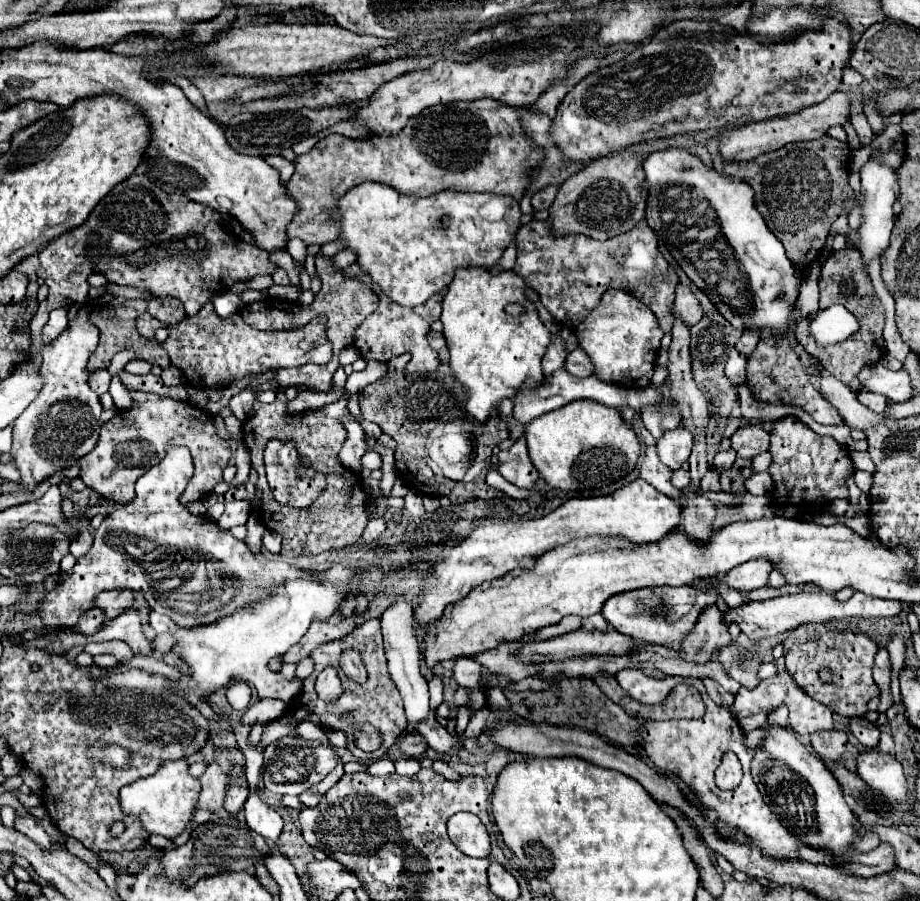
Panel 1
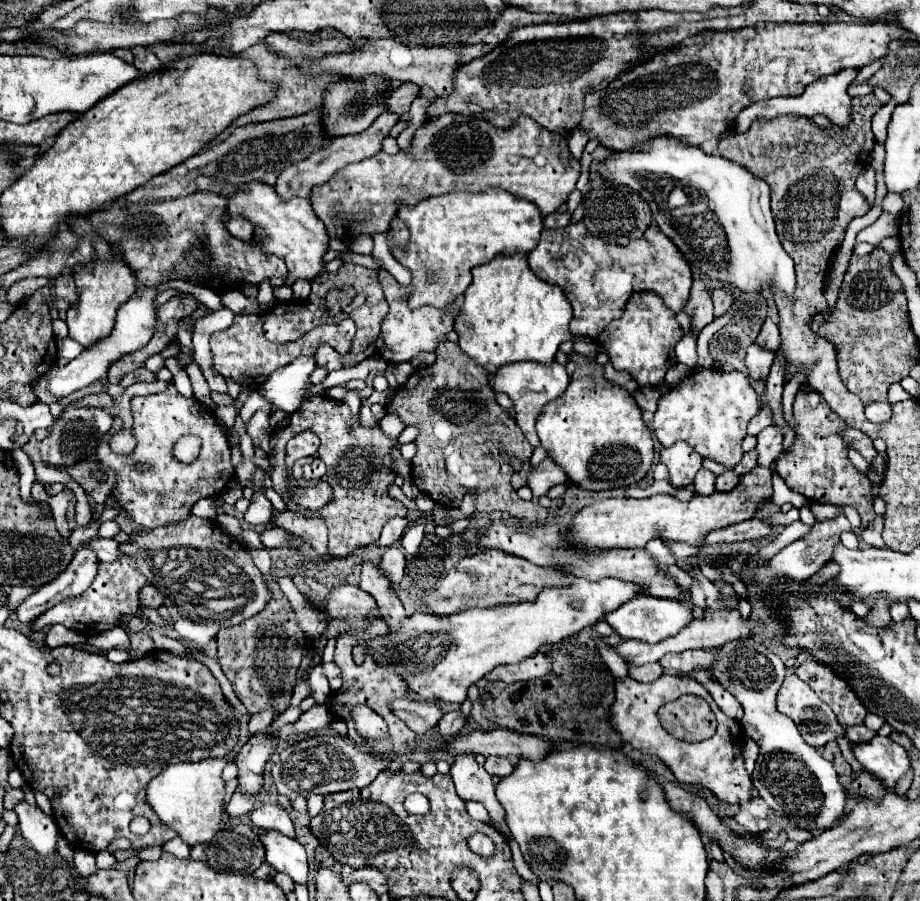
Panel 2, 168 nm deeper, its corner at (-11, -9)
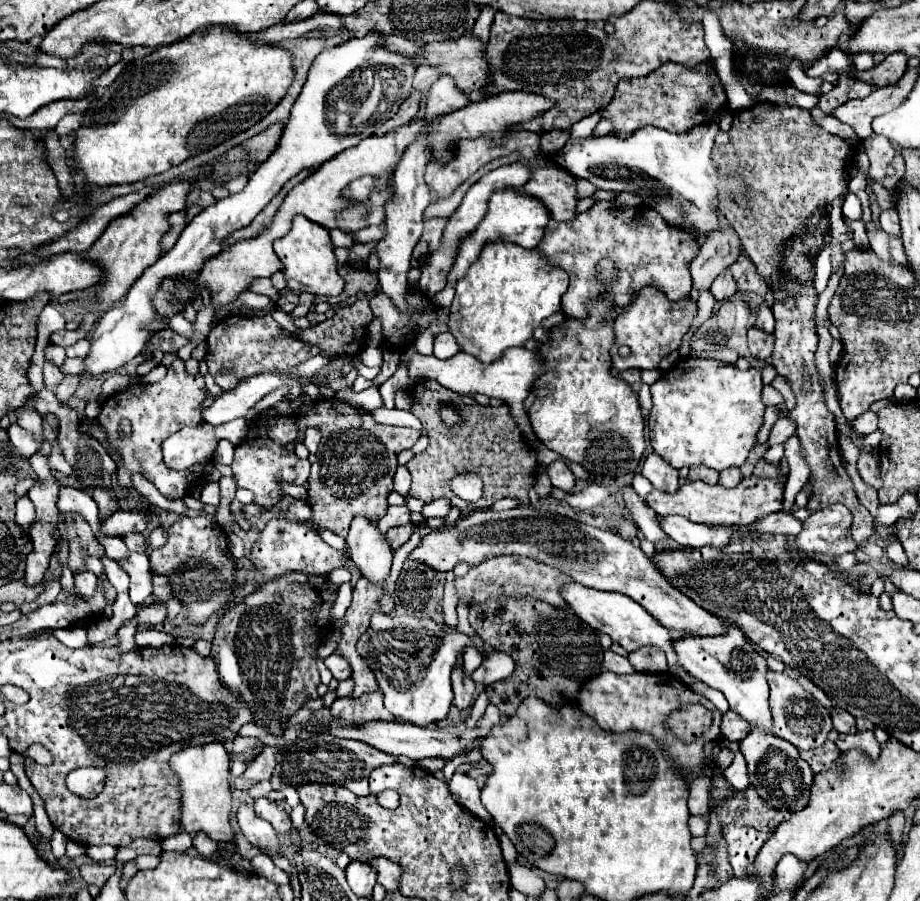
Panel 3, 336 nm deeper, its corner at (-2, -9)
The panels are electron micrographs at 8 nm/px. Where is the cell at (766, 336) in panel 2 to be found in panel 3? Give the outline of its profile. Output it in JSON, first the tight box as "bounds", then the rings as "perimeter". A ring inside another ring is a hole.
{"bounds":[755,302,775,332],"perimeter":[[[765,302],[759,308],[759,316],[757,316],[757,324],[755,326],[761,328],[761,330],[765,330],[765,332],[773,332],[773,328],[775,328],[773,312],[771,312],[771,308]]]}

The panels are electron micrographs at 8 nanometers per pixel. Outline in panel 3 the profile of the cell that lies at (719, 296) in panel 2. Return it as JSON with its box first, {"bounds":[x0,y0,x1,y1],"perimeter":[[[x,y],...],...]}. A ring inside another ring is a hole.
{"bounds":[711,270,737,300],"perimeter":[[[725,270],[719,278],[715,278],[715,282],[711,286],[711,292],[713,292],[713,296],[717,300],[727,300],[737,292],[737,284],[735,284],[735,280],[733,280],[729,270]]]}

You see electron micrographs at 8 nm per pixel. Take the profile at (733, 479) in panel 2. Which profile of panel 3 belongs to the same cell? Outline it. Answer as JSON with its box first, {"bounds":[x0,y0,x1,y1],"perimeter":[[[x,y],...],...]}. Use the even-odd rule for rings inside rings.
{"bounds":[719,468,743,488],"perimeter":[[[727,468],[727,470],[723,470],[721,472],[721,478],[719,478],[719,482],[723,484],[723,486],[727,486],[727,488],[733,488],[735,484],[739,484],[743,480],[743,474],[741,474],[741,470],[739,468]]]}

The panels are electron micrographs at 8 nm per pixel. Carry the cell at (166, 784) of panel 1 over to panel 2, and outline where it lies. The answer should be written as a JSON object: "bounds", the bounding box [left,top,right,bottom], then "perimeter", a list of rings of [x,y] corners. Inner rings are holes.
{"bounds":[146,758,226,846],"perimeter":[[[208,758],[202,762],[182,762],[166,766],[146,790],[146,802],[158,814],[158,818],[170,826],[188,846],[208,842],[218,830],[222,830],[224,812],[224,782],[220,778],[226,760]]]}

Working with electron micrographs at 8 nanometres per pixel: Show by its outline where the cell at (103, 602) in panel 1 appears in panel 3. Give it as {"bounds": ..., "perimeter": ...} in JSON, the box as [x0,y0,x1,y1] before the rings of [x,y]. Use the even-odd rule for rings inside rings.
{"bounds":[153,576,173,602],"perimeter":[[[153,576],[153,594],[159,598],[159,600],[163,600],[163,602],[167,602],[167,600],[171,600],[173,598],[173,588],[171,588],[171,580],[167,578],[167,576]]]}

